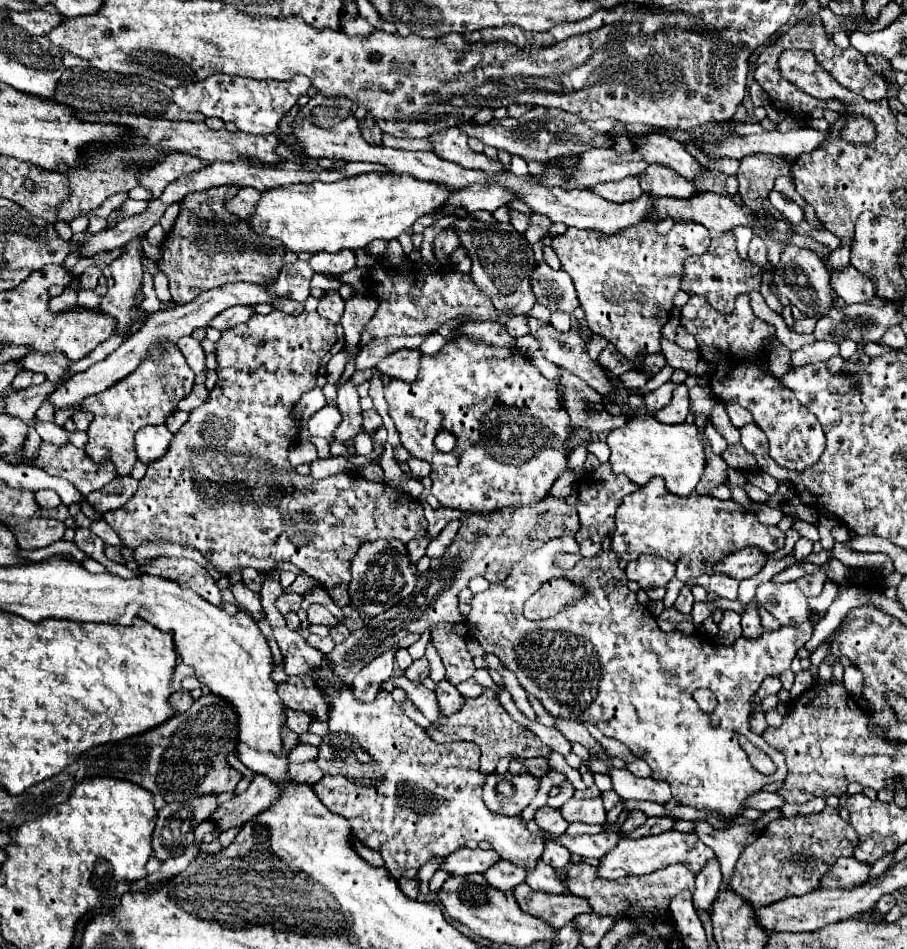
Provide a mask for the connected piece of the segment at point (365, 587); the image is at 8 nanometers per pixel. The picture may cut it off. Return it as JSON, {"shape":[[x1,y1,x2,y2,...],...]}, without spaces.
{"shape":[[375,540,375,542,363,542,353,558,351,564,351,584,349,584,349,596,351,596,351,608,359,614,377,616,383,614,383,610,389,610,391,606,399,604,403,598,407,598,413,588,417,586,417,574,411,566,407,546,397,540]]}

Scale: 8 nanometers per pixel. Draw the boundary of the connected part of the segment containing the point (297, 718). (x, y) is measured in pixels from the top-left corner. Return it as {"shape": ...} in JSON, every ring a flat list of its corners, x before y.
{"shape":[[286,707,284,708,284,712,287,716,286,723,291,730,297,732,299,736,309,731,309,723,311,722,311,719,306,713,290,710]]}

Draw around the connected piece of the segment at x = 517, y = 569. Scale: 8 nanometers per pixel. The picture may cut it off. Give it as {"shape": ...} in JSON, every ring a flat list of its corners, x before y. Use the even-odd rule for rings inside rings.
{"shape":[[563,536,549,540,535,552,529,552,519,564,513,566,513,572,505,582,491,584,489,590,475,594,471,600,471,612,465,616,465,624,471,636,479,640,485,652,499,656,499,660,511,672,515,672,519,684,525,688,527,694,535,696,553,716,591,724,605,736,623,742,637,758,645,760,651,766,653,778,671,782,673,796,687,806,721,812,721,816,733,818,739,816,739,810,743,808,743,800,747,796,761,790,761,786,765,784,785,780,787,766,783,754,771,748,761,736,753,736,749,732,749,714,753,710,751,696,757,692,759,684,767,676,779,678,781,672,791,666,791,660,813,636,815,624,811,620,803,622,801,626,783,626,777,632,763,632,759,638,751,640,741,636,735,640,733,646,715,646,699,632,693,632,693,636,681,630,673,630,667,634,659,628,653,612,637,602,635,592,627,588,625,570,619,568,619,558,613,550,599,550,593,558,581,558,571,574,553,568,555,552,579,554,579,544,573,536],[559,576,583,588,585,594,573,600,553,618,527,620,523,616,525,600,539,588,539,584],[697,688,709,688,715,692,719,700,715,714,707,714,697,706,697,702,693,700,693,692],[739,736,751,740,775,762,777,772,773,776,763,776,751,766,747,752,739,744]]}

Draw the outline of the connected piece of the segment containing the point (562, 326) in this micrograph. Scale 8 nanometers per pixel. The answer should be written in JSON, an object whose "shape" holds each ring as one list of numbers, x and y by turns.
{"shape":[[551,312,551,324,553,324,557,330,569,330,569,328,571,328,571,314]]}

